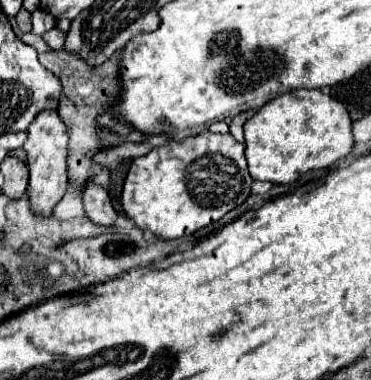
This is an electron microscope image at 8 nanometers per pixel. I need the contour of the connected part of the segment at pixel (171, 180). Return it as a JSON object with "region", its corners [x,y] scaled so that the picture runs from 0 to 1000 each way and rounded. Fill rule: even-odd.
{"region":[[[558,342],[536,358],[515,358],[515,368],[456,374],[412,389],[380,416],[364,416],[332,484],[326,542],[369,600],[402,605],[439,632],[472,632],[526,616],[531,605],[596,579],[633,542],[655,537],[677,511],[677,479],[660,426],[660,379],[639,374],[623,353],[574,353]]]}

